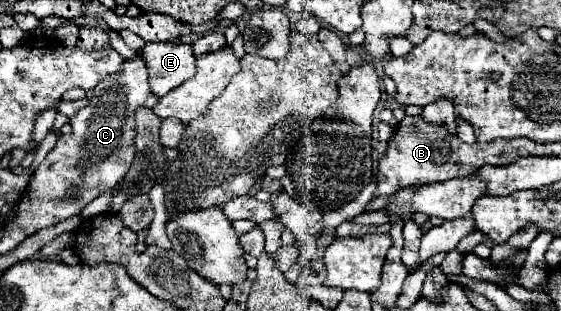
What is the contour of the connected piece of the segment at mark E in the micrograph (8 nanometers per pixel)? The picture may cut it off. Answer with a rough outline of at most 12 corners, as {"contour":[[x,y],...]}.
{"contour":[[150,42],[140,54],[164,96],[196,74],[190,44]]}

